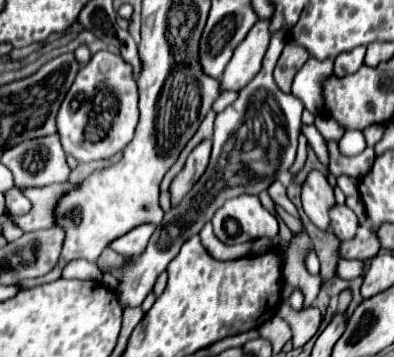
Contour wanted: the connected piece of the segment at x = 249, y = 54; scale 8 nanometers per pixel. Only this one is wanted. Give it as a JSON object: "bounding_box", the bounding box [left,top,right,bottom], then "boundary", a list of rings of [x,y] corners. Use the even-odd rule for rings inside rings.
{"bounding_box":[221,19,269,91],"boundary":[[[261,19],[239,43],[237,51],[233,53],[233,59],[225,67],[225,73],[221,77],[221,91],[241,91],[241,87],[245,87],[245,83],[249,83],[249,79],[253,79],[253,75],[261,71],[261,63],[269,47],[269,41],[269,19]]]}

